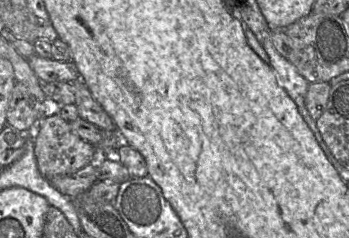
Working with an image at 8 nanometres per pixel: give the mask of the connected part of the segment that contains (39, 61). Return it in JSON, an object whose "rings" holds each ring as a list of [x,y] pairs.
{"rings":[[[36,54],[27,60],[42,83],[73,83],[81,79],[80,73],[73,61],[60,62],[52,58],[42,58]]]}

